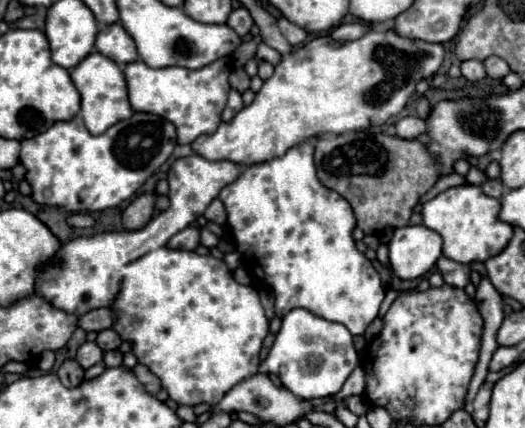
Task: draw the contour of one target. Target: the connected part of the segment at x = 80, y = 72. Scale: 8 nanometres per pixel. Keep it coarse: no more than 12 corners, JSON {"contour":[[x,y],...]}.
{"contour":[[93,51],[69,69],[91,135],[133,109],[117,63]]}

